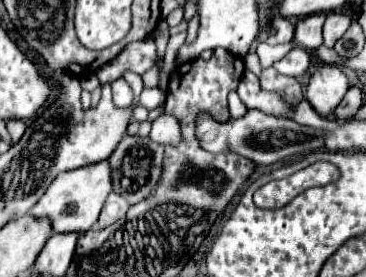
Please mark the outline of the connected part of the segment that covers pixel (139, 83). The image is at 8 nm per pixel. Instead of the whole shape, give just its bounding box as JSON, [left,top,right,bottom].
[123,70,143,104]

